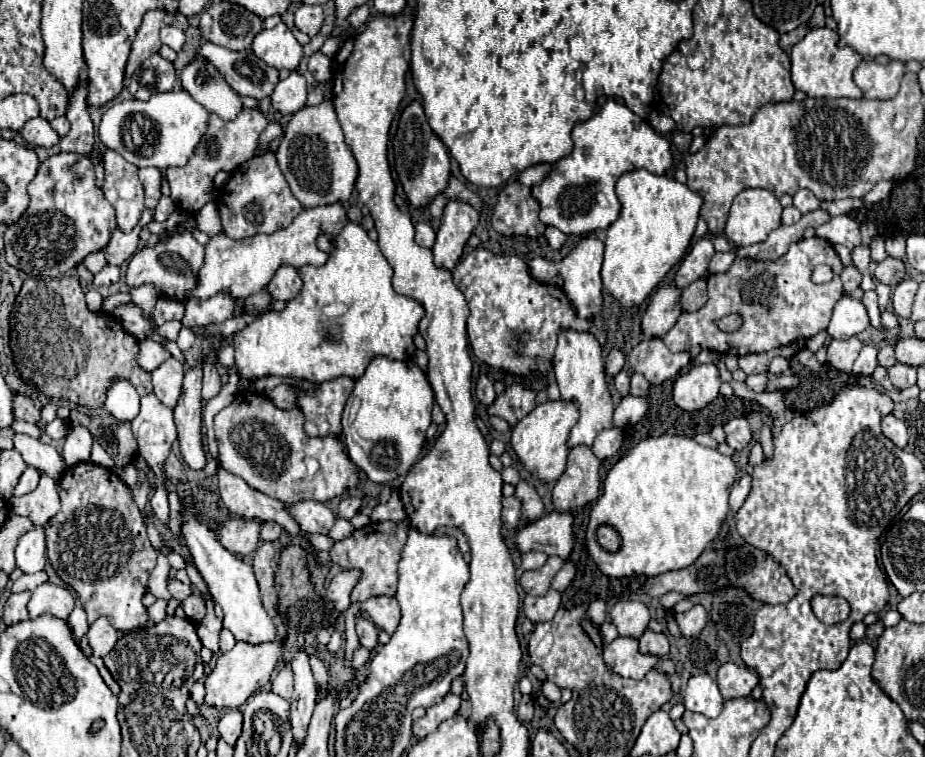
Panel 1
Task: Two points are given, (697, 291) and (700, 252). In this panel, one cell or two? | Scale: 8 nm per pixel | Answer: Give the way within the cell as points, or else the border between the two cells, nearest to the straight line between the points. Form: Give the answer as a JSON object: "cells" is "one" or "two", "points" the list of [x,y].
{"cells":"two","points":[[682,290],[685,287],[687,287],[687,285],[693,283],[693,281],[705,278]]}

